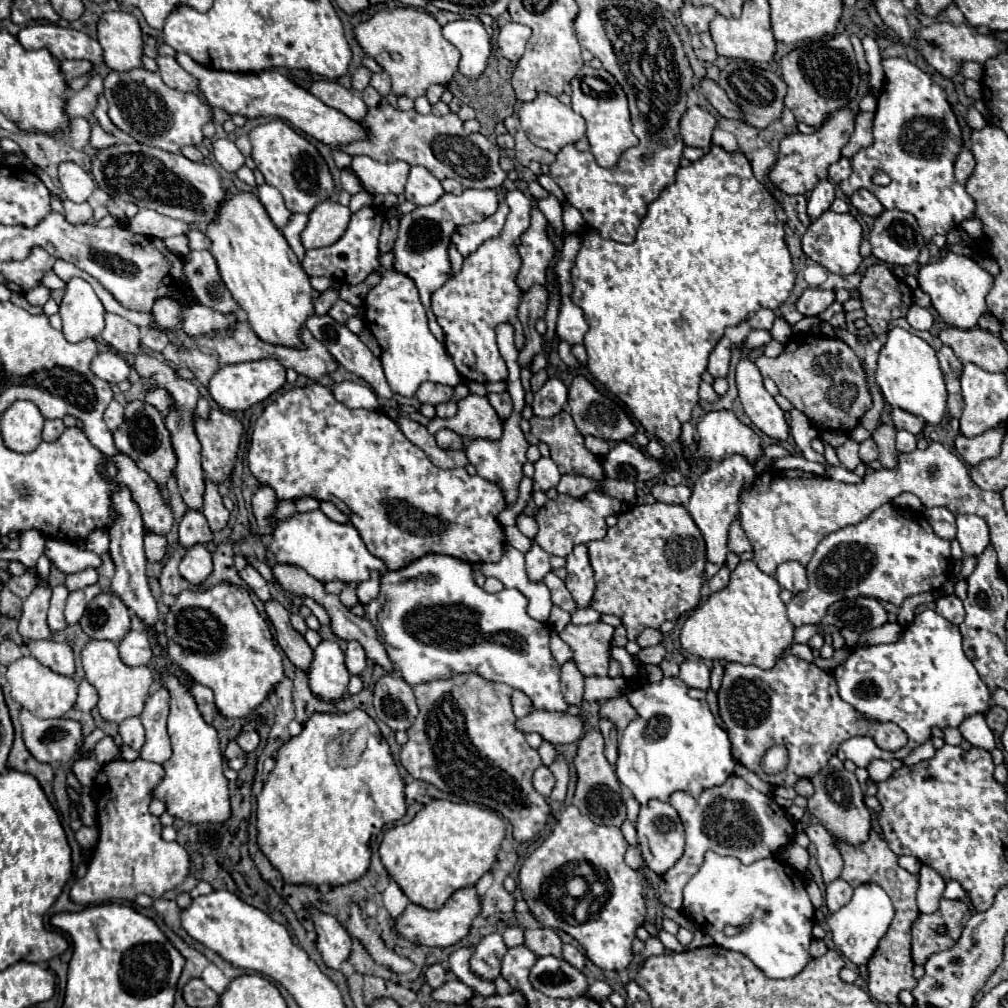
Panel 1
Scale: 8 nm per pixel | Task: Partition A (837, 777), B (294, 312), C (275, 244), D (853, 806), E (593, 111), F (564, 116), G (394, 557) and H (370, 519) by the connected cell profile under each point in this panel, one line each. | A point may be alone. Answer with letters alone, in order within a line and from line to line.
A D
B C
E
F
G H

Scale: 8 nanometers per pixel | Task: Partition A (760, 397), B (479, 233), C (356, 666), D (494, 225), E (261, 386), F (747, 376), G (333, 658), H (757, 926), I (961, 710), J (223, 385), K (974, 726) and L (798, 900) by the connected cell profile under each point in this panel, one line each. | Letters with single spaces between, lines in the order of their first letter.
A F
B D
C
E J
G
H L
I
K

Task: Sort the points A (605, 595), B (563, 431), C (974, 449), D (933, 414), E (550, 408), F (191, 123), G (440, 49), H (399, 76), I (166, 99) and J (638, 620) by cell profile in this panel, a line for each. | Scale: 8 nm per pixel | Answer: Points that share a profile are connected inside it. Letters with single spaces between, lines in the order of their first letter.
A J
B
C
D
E
F I
G H

